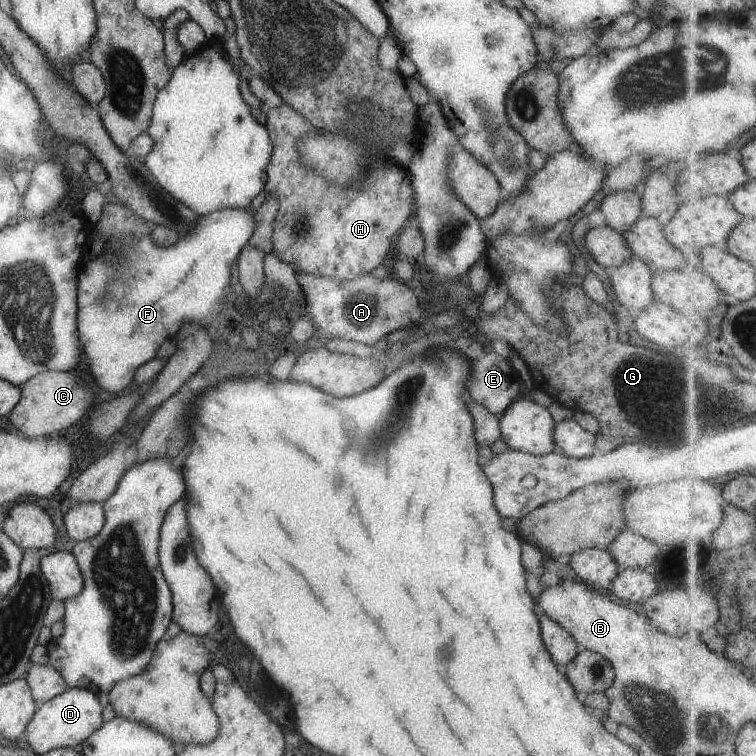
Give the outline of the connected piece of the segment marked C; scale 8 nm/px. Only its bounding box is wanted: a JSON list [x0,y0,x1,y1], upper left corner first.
[6,371,93,439]

